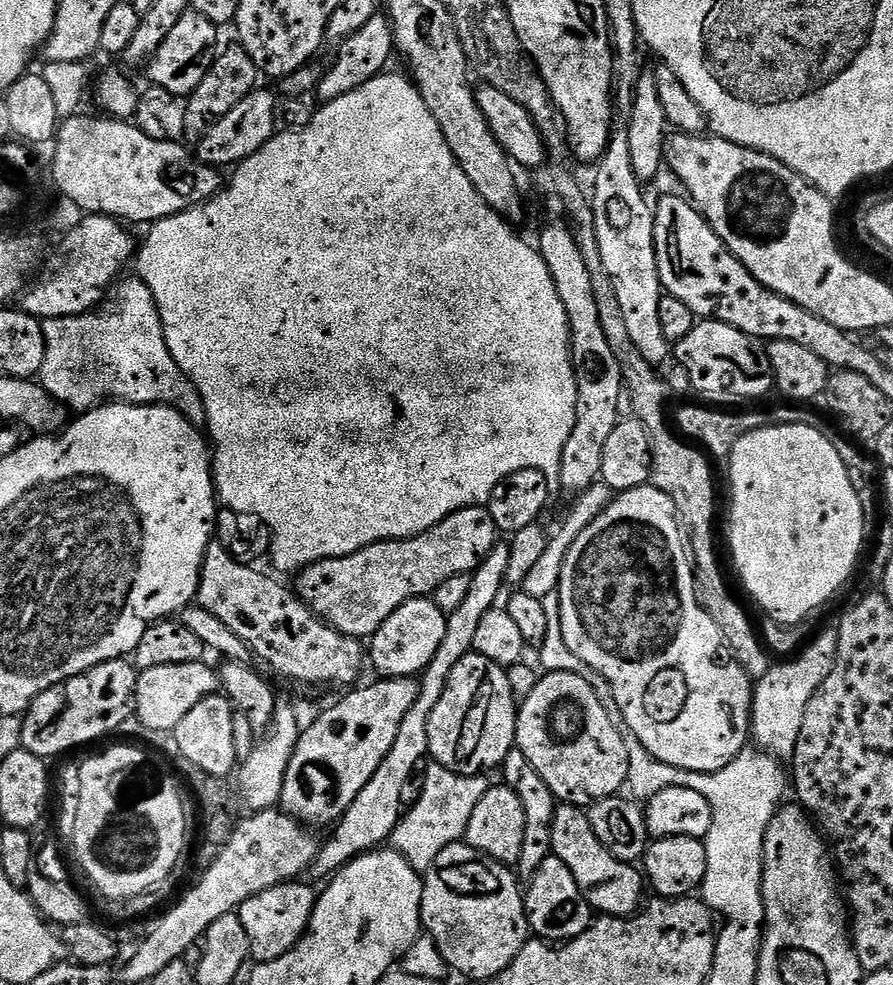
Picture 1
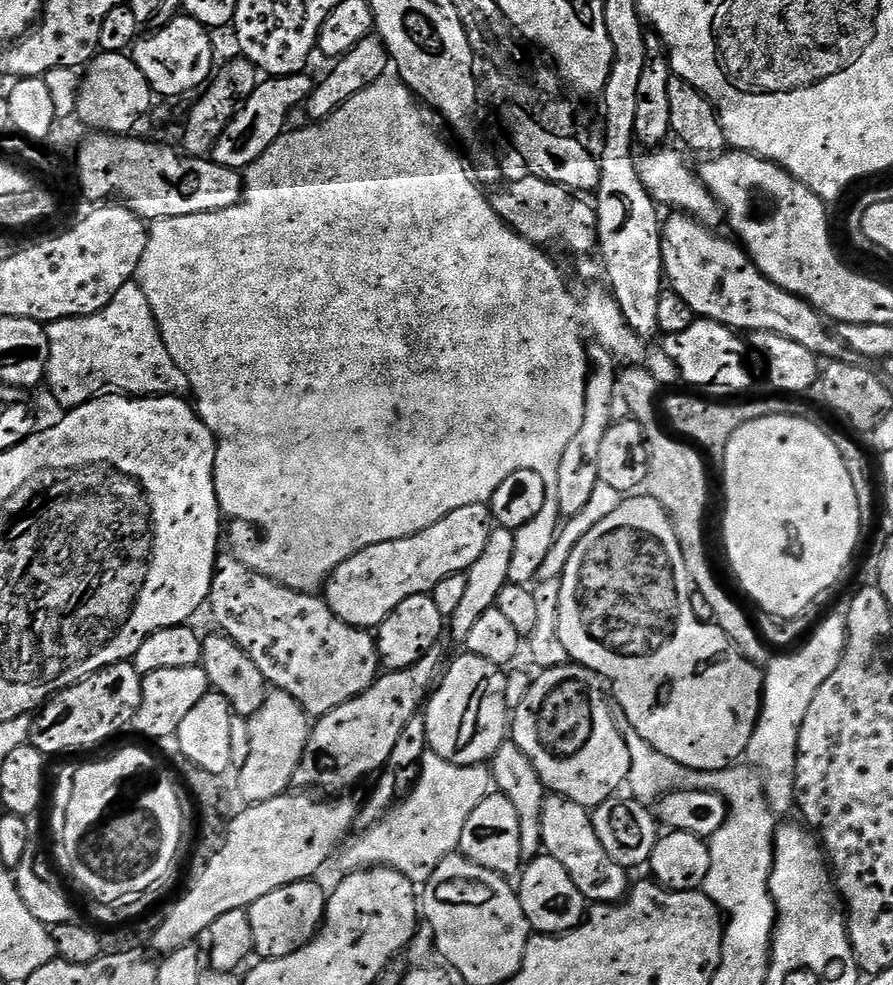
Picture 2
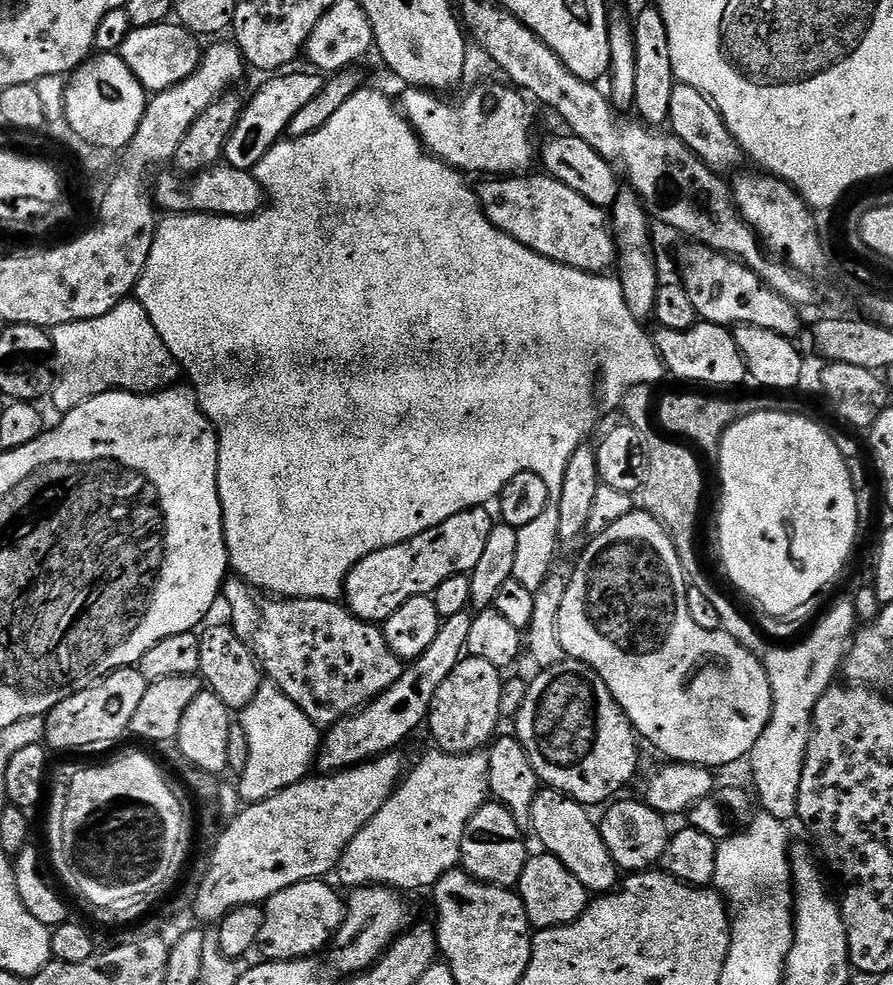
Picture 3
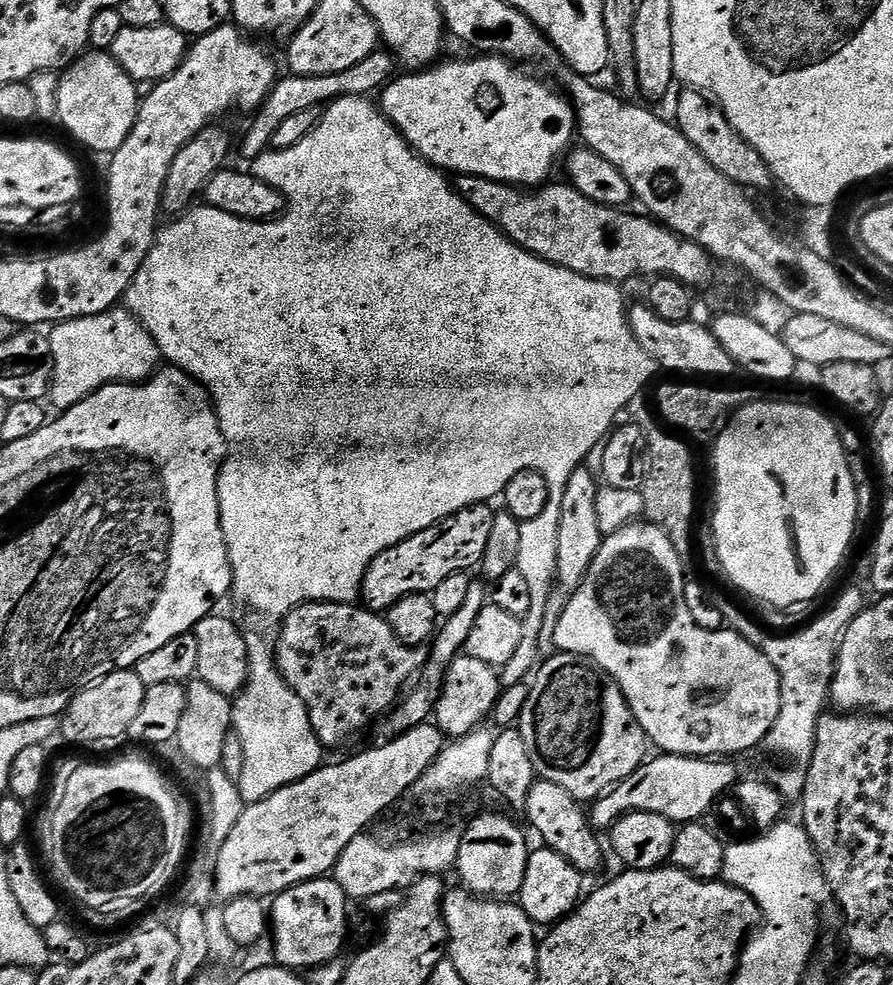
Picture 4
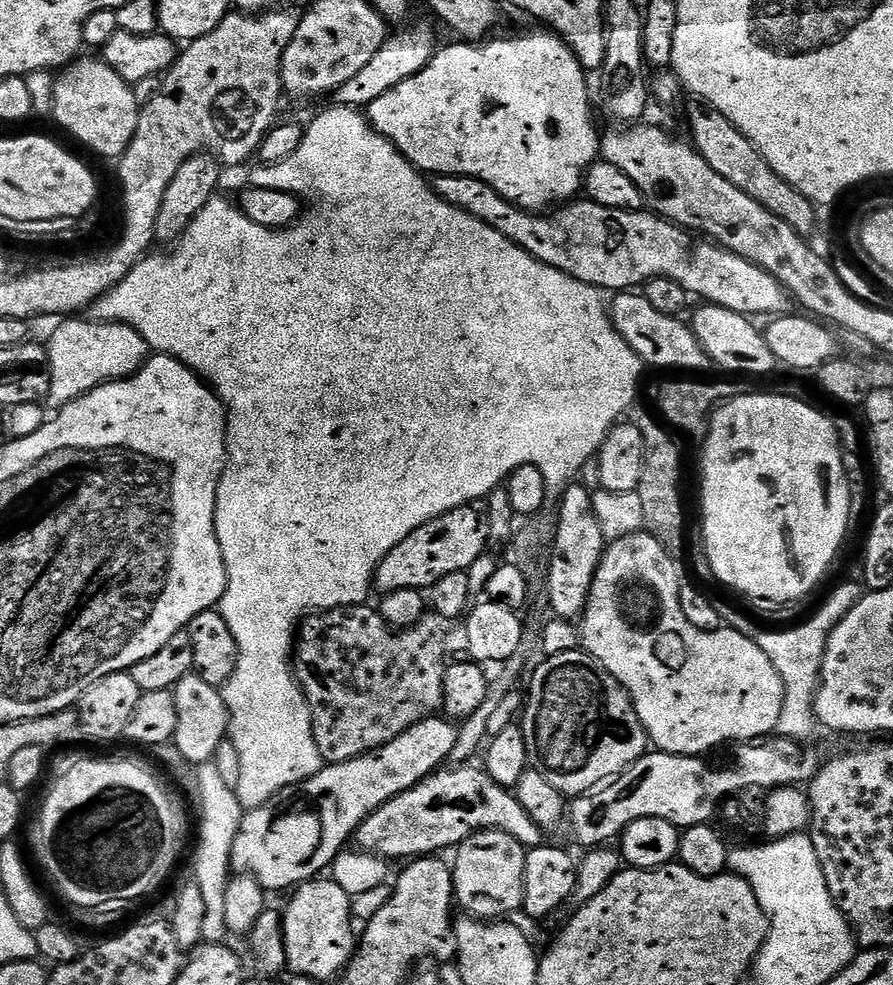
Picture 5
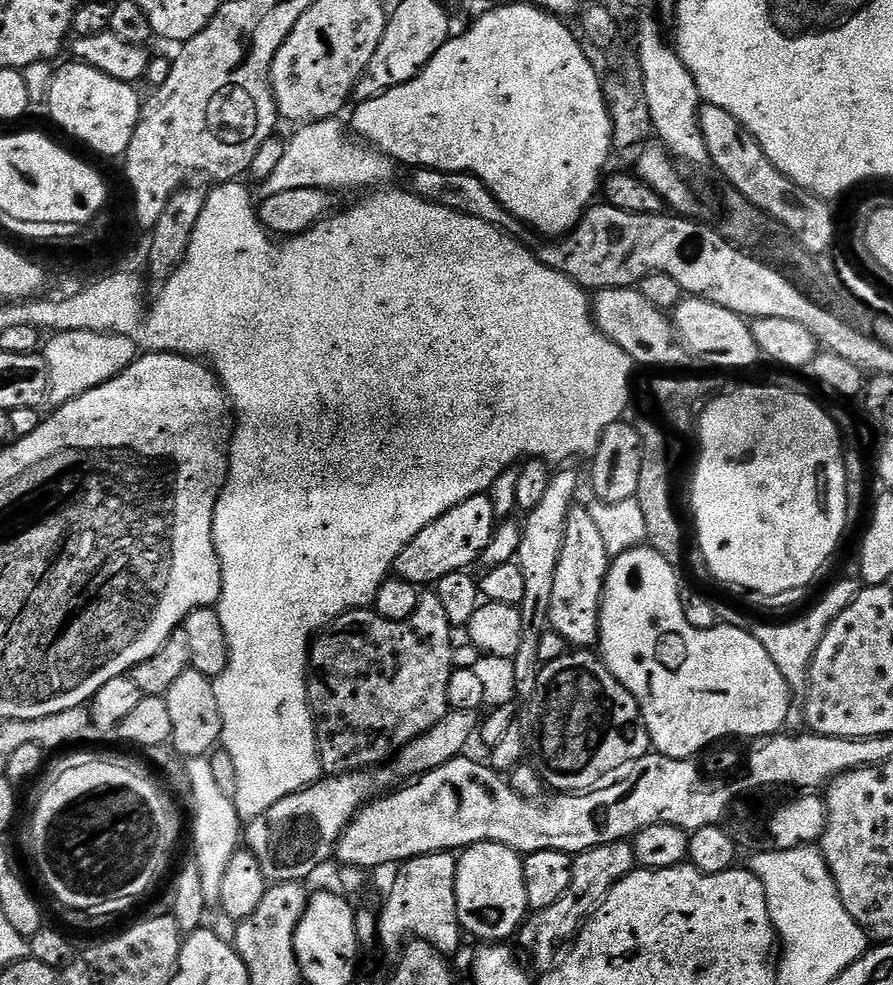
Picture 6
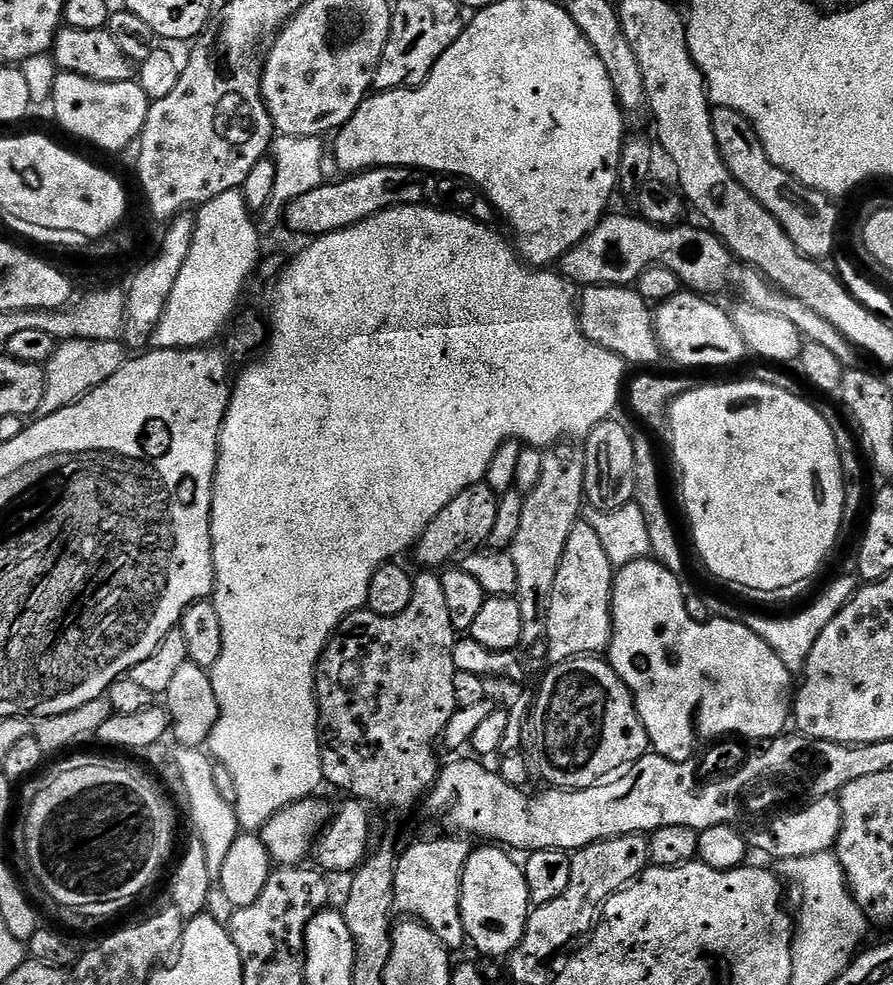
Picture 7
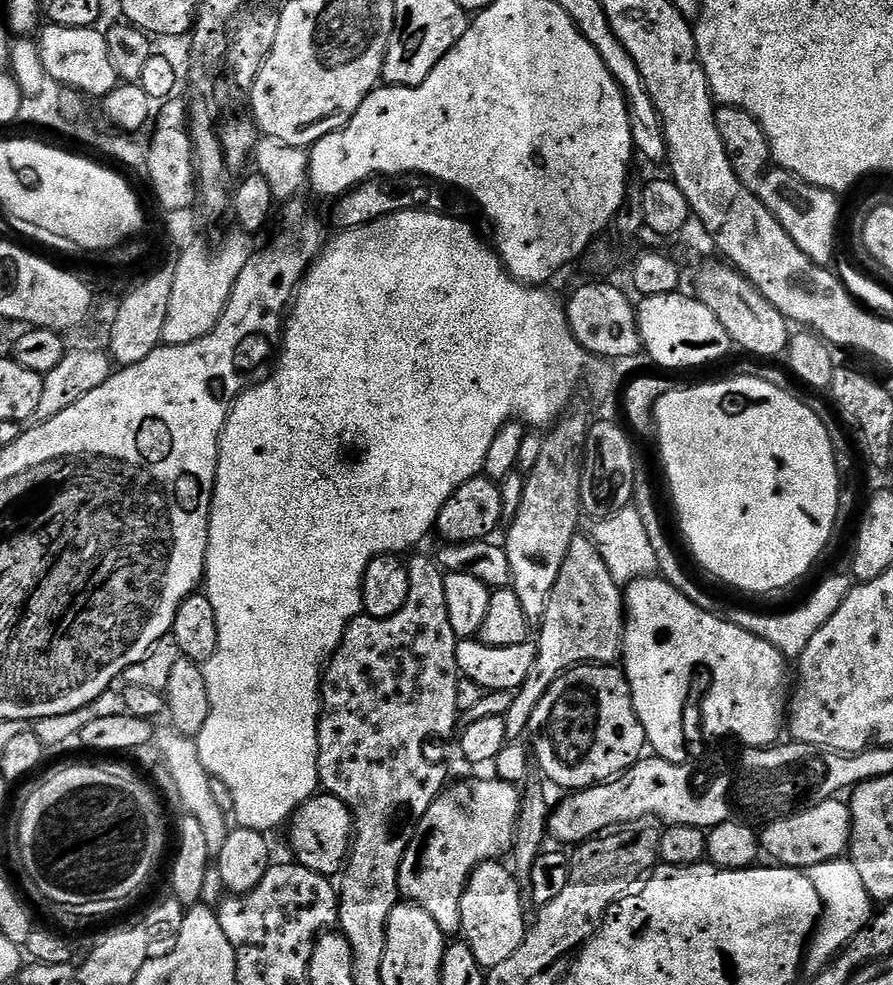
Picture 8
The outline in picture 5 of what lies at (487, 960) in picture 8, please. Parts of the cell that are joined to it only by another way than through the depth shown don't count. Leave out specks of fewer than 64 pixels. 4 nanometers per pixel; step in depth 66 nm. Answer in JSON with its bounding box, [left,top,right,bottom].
[452,828,526,922]

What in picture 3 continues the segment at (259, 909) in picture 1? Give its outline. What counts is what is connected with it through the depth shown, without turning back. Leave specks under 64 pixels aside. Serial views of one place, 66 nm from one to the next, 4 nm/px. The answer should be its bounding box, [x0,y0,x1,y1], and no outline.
[256,878,346,961]

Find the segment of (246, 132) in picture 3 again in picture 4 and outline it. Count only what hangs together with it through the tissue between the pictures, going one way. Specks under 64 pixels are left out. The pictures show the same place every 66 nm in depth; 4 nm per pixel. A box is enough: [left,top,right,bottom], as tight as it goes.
[238,50,394,161]

